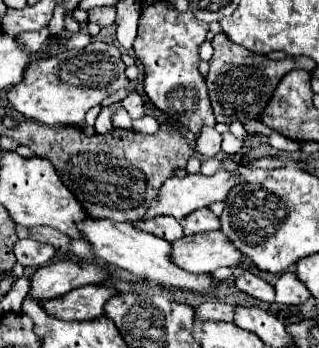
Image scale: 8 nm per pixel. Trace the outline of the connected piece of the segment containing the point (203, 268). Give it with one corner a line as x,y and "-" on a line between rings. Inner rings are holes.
221,232
183,236
173,244
173,260
187,272
213,272
221,266
237,266
243,256
231,246
231,240

